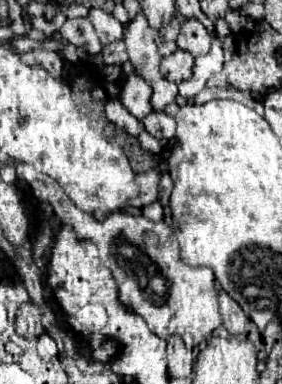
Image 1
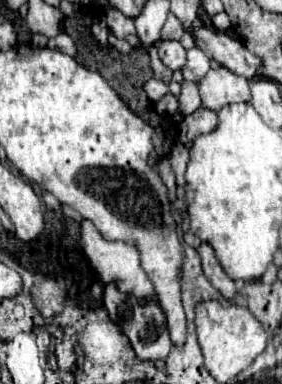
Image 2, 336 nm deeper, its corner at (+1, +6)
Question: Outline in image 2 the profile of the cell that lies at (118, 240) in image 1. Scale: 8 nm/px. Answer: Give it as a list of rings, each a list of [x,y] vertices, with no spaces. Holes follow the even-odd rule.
[[[83,220],[83,224],[81,224],[81,246],[83,246],[83,252],[87,254],[87,258],[91,260],[91,266],[101,276],[103,284],[109,284],[109,280],[117,280],[117,286],[121,288],[121,292],[133,292],[135,296],[155,296],[153,286],[149,284],[149,278],[145,276],[141,264],[139,264],[137,248],[133,248],[125,242],[105,240],[89,220]]]

